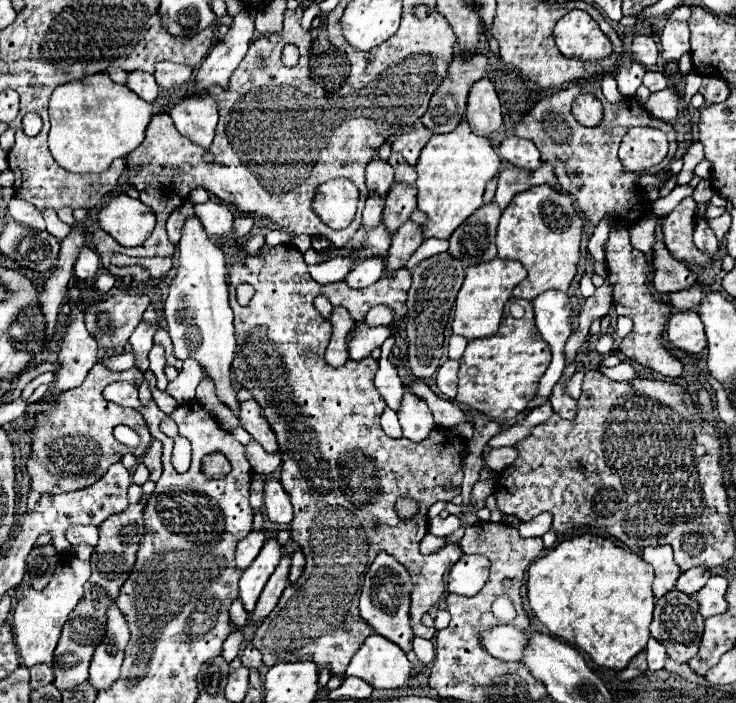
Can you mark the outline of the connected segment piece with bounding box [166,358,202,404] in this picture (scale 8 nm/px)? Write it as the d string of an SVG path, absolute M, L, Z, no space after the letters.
M186 358L184 360L184 368L180 370L178 378L168 384L166 394L174 396L174 400L178 404L192 402L194 400L194 390L200 384L200 380L202 380L202 366L196 360Z

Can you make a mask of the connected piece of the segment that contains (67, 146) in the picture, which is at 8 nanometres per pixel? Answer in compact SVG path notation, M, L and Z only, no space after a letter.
M92 74L84 80L74 80L68 84L58 86L50 96L50 136L48 146L54 160L66 168L68 172L104 172L116 158L124 158L138 148L144 140L146 126L150 124L152 116L164 112L164 102L148 104L140 100L128 86L120 86L110 80L108 74Z

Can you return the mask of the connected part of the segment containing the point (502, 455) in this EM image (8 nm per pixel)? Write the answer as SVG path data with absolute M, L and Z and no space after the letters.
M512 446L512 448L494 448L490 450L488 458L486 458L486 464L496 470L496 472L502 472L504 468L508 468L514 460L518 458L518 450Z

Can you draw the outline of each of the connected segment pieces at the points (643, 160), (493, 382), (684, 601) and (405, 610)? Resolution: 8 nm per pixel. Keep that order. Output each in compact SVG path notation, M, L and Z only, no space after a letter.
M630 128L620 142L620 162L630 172L642 172L666 158L666 134L656 128Z
M512 298L510 302L518 302L520 306L524 306L524 316L514 318L506 308L504 318L500 322L500 330L494 336L468 342L466 352L460 358L458 372L456 400L492 416L494 420L516 418L536 396L538 382L550 364L550 348L542 340L534 324L532 302L520 298Z
M672 590L656 602L654 620L650 624L650 634L652 638L660 640L666 646L666 652L672 660L688 662L692 656L696 656L702 632L704 632L704 618L698 612L696 600L692 600L688 594L682 594L680 590Z
M386 552L378 554L364 576L364 588L360 596L360 616L380 636L392 640L404 652L412 650L412 640L414 640L414 632L410 626L410 592L412 592L410 572L390 554Z

